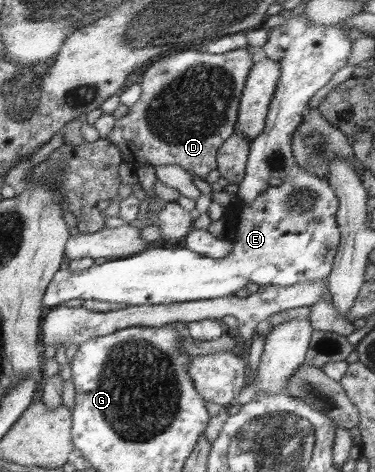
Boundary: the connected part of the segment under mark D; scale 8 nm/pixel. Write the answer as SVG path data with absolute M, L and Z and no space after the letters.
M249 48L231 50L222 54L208 51L182 50L178 54L168 54L142 74L141 97L129 107L125 116L116 119L113 130L107 138L114 146L121 147L125 163L133 169L140 166L164 166L176 164L186 172L205 179L208 172L218 168L217 154L226 140L236 130L242 86L253 68Z

